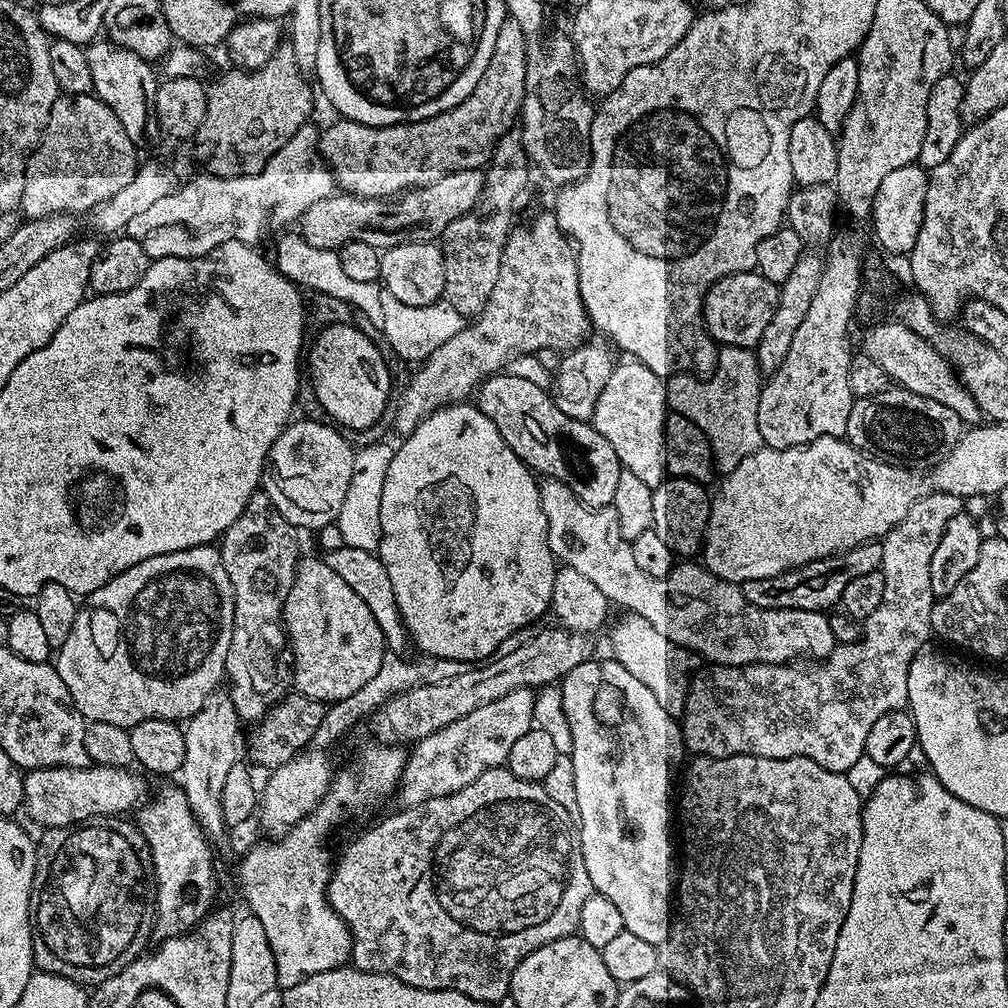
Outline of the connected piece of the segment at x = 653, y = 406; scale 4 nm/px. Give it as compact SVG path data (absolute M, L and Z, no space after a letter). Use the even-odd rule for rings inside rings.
M635 358L627 362L629 364L617 363L610 378L606 378L590 423L610 446L614 446L614 454L618 454L623 471L634 474L634 478L646 482L646 486L656 488L669 479L664 457L664 424L670 415L668 386L665 377L654 374L650 366Z

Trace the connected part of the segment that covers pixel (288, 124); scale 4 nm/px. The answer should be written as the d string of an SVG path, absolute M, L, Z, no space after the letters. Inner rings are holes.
M281 43L276 52L251 70L231 71L208 88L206 118L194 137L196 156L204 167L201 169L209 176L258 174L311 117L309 77L300 71L291 44Z

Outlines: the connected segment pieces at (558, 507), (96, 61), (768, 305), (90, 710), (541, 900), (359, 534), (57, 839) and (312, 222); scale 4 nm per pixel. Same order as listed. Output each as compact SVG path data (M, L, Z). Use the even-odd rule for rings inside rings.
M547 478L539 481L540 485L540 501L542 502L542 514L546 514L546 530L548 531L548 545L552 551L552 555L556 557L557 561L563 567L573 568L579 570L585 578L590 578L590 582L594 582L594 586L598 586L598 590L602 590L602 594L606 594L609 605L616 604L625 613L637 616L638 618L646 618L646 622L650 622L650 626L654 626L654 630L658 630L658 634L666 634L666 638L670 638L670 642L676 645L681 650L687 650L689 653L695 654L697 652L700 656L705 656L708 662L719 666L722 664L729 664L730 666L742 666L743 664L790 664L799 661L800 656L809 656L807 659L812 662L819 662L824 657L829 656L830 653L836 649L836 639L834 638L834 630L830 630L830 622L828 616L824 612L811 612L810 610L790 610L789 608L759 608L750 602L746 602L746 598L742 594L740 585L731 584L722 578L718 578L714 573L708 571L700 562L680 562L677 563L671 570L667 578L659 580L650 574L646 574L634 563L634 550L632 549L631 540L622 538L620 533L620 523L618 522L618 514L615 507L609 506L607 508L591 508L586 506L576 495L574 490L570 490L568 484L563 484L557 480L550 480Z
M100 38L87 45L90 62L90 78L92 92L103 104L114 110L118 122L122 122L122 130L137 146L143 145L148 136L148 127L156 124L156 86L158 76L152 73L153 65L138 54L125 48L119 48L107 39Z
M735 272L722 277L704 295L704 326L717 345L752 350L766 326L770 326L770 318L774 318L774 310L779 304L778 285L767 280L761 272Z
M212 544L194 546L186 550L178 550L170 554L158 554L154 558L146 558L138 562L138 566L130 566L122 574L118 574L106 586L87 593L76 609L74 630L70 630L70 638L62 642L54 656L54 667L58 678L66 682L66 690L70 690L70 698L74 706L84 715L85 721L110 722L113 726L122 726L131 730L138 722L147 720L174 720L187 722L206 704L208 697L221 687L225 679L226 650L230 650L230 638L234 634L234 592L230 586L230 578L226 575L226 566L222 566L219 547Z
M507 766L486 770L486 774L474 778L470 786L462 786L462 790L454 790L454 794L430 798L400 811L404 812L396 812L378 821L373 828L366 829L338 856L328 880L328 905L340 915L352 935L351 967L363 972L385 972L422 990L449 988L451 992L461 992L490 1006L496 1005L499 1000L509 999L512 975L514 970L518 970L518 962L522 962L526 954L538 950L538 946L546 946L546 942L573 935L580 927L586 898L594 894L590 874L586 874L586 862L582 858L577 821L572 820L570 814L566 814L566 810L550 798L550 794L546 794L543 783L518 778L510 774Z
M368 444L355 449L354 471L350 473L350 486L342 510L338 510L335 524L342 530L342 542L346 548L379 553L382 542L382 489L386 486L386 470L390 470L393 445Z
M100 818L83 820L80 824L71 824L61 828L46 828L39 840L35 841L35 846L36 869L30 890L30 910L28 913L32 927L32 963L39 971L53 972L56 976L61 976L81 986L95 986L101 984L106 978L118 974L118 970L122 970L122 966L130 966L130 962L145 955L146 949L149 947L148 940L153 939L152 925L156 918L156 881L152 874L150 846L139 827L131 819Z
M471 168L451 172L420 188L409 188L401 192L399 196L366 198L365 196L333 194L320 199L319 202L314 202L310 210L302 213L298 221L298 231L302 238L306 238L306 242L310 242L310 246L337 250L346 246L346 242L366 242L366 246L374 246L381 250L403 244L436 242L446 230L446 226L454 222L454 218L462 218L462 214L466 214L479 202L480 192L484 188L484 178L485 173L481 169Z

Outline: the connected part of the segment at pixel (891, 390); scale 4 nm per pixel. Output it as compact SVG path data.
M889 386L878 394L853 399L846 439L877 460L887 460L920 470L946 459L965 431L964 421L958 418L958 414L954 414L954 410L950 410L950 406L942 406L942 402L934 402L934 398L919 396L899 386Z

